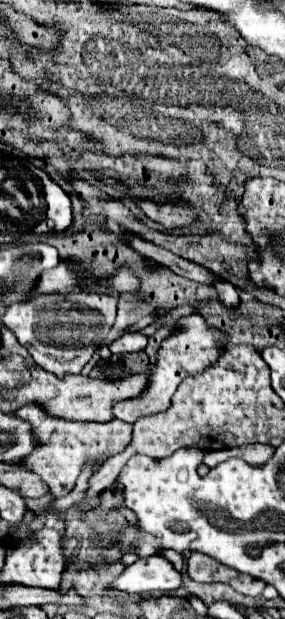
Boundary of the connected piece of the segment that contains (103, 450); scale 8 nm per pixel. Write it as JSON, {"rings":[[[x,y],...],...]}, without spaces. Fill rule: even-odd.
{"rings":[[[24,405],[16,411],[16,415],[26,423],[32,423],[36,439],[40,439],[40,447],[36,447],[28,459],[22,459],[22,463],[28,467],[28,471],[36,471],[44,483],[48,483],[54,499],[66,497],[74,489],[86,461],[92,461],[92,473],[96,473],[104,459],[118,455],[132,441],[132,423],[124,423],[120,419],[110,419],[108,423],[70,423],[46,415],[38,405]]]}

